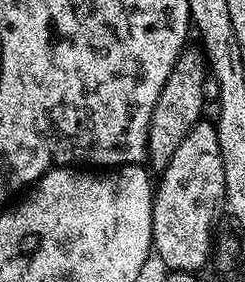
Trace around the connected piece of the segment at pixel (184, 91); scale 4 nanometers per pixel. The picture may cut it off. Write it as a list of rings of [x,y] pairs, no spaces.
[[[185,47],[180,53],[178,62],[174,62],[174,70],[170,78],[166,78],[166,86],[162,86],[162,94],[158,94],[158,102],[154,106],[154,114],[150,114],[150,130],[148,131],[147,163],[151,171],[160,174],[164,167],[174,158],[178,146],[182,146],[182,138],[194,130],[194,126],[205,115],[204,81],[209,79],[210,69],[206,57],[199,47]]]

